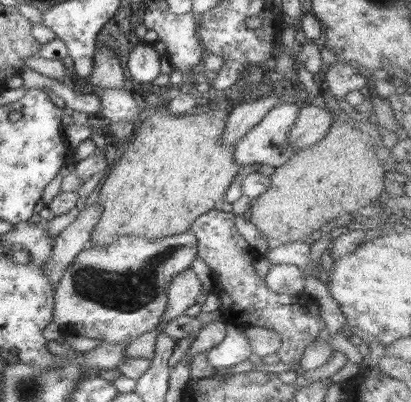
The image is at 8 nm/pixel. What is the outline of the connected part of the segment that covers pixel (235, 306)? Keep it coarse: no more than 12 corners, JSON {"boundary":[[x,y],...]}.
{"boundary":[[217,207],[192,223],[223,321],[278,333],[296,370],[326,329],[320,305],[280,294]]}

